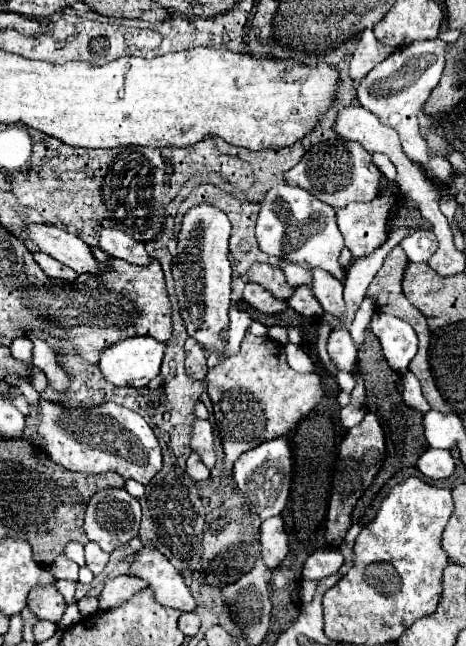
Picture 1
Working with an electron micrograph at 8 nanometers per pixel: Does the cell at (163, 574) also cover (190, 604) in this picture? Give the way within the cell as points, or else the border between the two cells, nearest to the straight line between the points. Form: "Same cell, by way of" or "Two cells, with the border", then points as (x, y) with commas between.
Same cell, by way of (175, 588)

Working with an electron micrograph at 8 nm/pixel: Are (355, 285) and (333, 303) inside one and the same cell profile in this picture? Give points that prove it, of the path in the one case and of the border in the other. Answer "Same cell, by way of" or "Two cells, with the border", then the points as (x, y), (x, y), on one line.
Two cells, with the border (340, 324), (343, 324), (343, 322), (346, 320), (346, 304), (343, 298), (343, 281)

